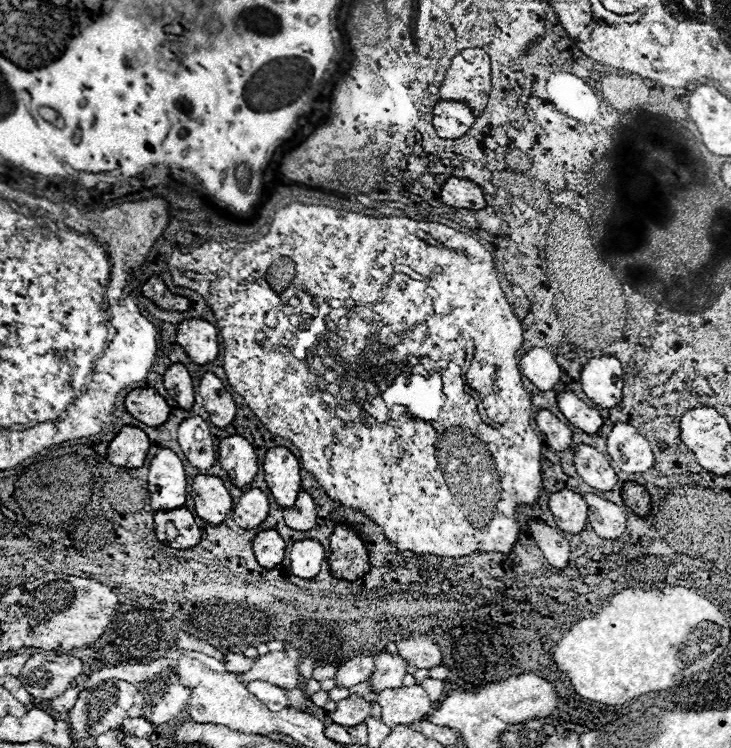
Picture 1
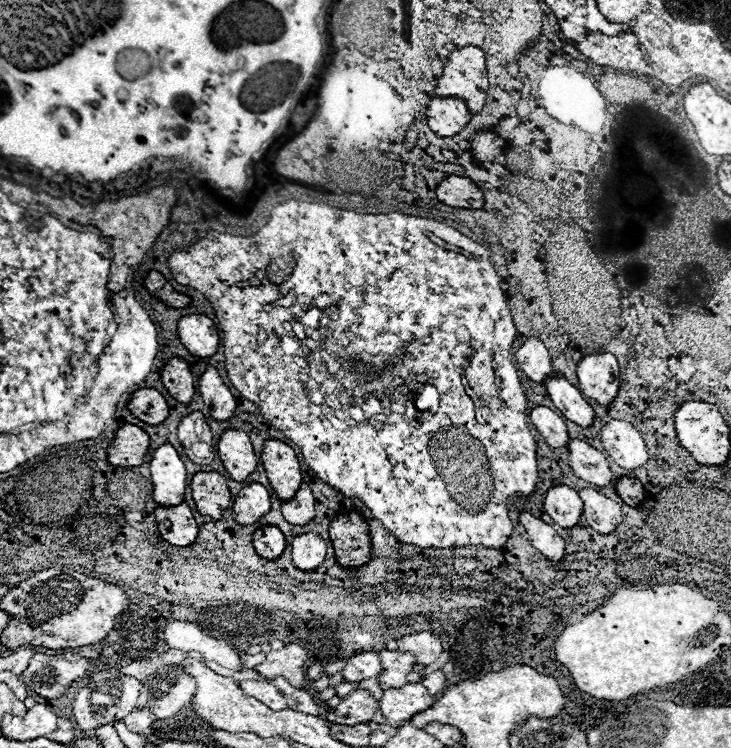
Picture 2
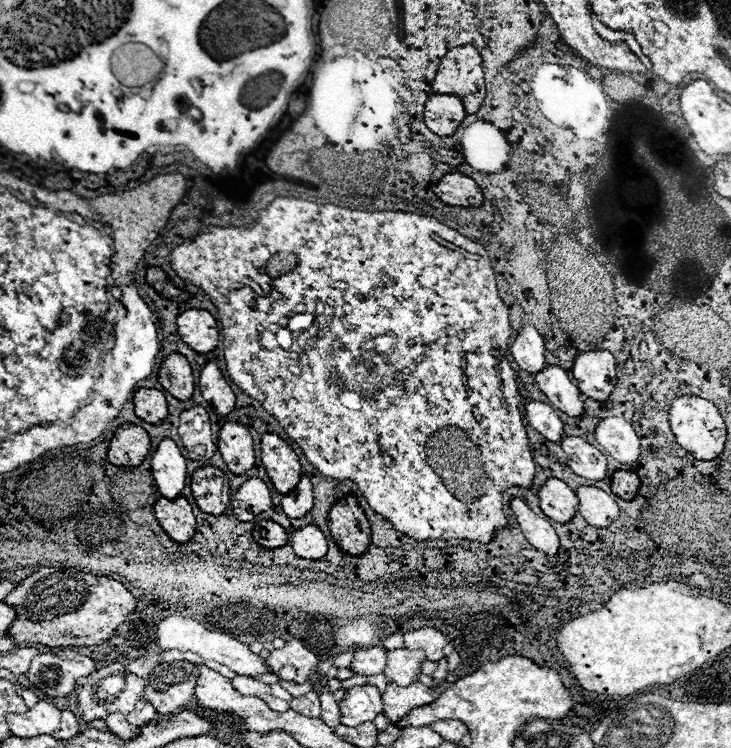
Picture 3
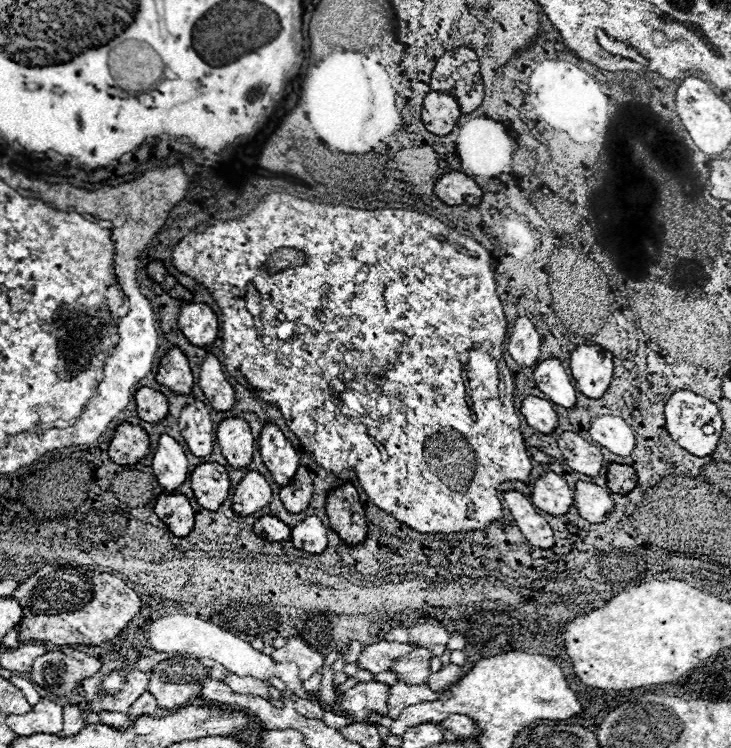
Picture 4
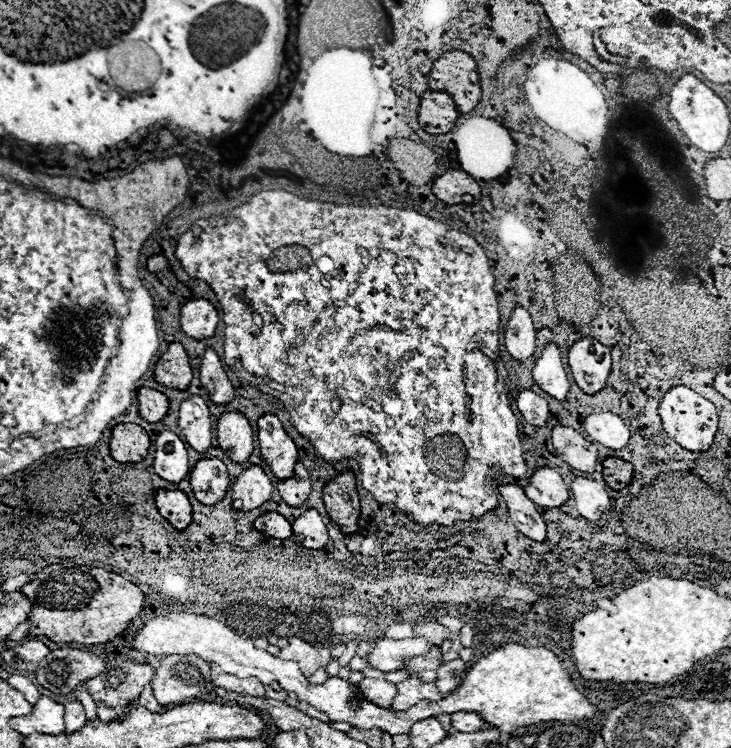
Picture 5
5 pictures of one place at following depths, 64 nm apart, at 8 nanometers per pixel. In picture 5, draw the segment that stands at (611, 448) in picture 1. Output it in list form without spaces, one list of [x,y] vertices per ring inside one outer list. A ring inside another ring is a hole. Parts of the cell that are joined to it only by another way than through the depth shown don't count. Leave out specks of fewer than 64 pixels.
[[[600,412],[590,414],[584,420],[584,428],[590,436],[590,440],[612,448],[612,450],[624,450],[630,442],[630,430],[624,424],[624,420],[618,414],[612,412]]]

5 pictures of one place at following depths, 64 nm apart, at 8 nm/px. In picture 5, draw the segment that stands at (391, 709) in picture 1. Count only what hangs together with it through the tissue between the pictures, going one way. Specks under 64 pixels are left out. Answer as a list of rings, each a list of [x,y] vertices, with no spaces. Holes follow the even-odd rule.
[[[404,680],[404,682],[396,684],[396,696],[392,700],[392,710],[404,712],[422,700],[436,702],[440,698],[442,698],[442,692],[436,690],[436,686],[432,682],[424,684],[420,680]]]

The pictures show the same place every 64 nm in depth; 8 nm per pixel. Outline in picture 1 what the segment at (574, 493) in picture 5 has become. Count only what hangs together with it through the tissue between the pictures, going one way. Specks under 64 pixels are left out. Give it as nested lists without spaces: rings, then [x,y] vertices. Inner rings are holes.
[[[586,494],[584,500],[588,504],[588,524],[600,538],[616,540],[624,534],[626,516],[620,506],[608,502],[596,494]]]

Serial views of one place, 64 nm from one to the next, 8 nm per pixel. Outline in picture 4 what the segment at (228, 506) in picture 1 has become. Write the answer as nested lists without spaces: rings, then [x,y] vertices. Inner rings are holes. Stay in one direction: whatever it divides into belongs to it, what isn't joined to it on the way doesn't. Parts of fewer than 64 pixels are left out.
[[[216,462],[200,464],[190,476],[196,502],[206,510],[218,510],[230,492],[230,480],[224,466]]]

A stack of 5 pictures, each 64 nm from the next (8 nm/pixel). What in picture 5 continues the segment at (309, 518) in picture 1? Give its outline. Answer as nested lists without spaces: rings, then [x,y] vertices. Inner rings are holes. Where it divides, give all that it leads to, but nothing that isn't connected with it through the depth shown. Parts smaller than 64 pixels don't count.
[[[302,462],[296,464],[292,478],[278,482],[278,494],[292,508],[302,506],[308,500],[310,492],[312,492],[312,480],[310,480],[310,474]]]

